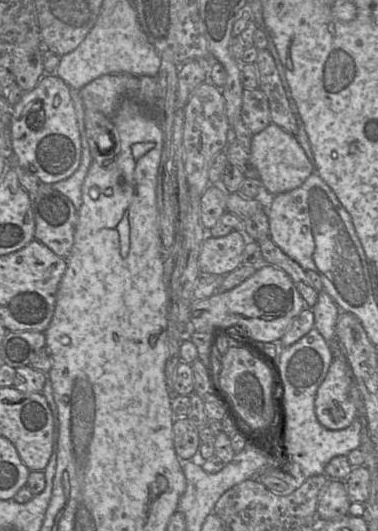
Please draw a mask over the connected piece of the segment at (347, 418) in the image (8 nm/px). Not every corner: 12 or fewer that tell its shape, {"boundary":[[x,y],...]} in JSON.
{"boundary":[[335,355],[314,400],[324,427],[344,429],[357,417],[354,378]]}

